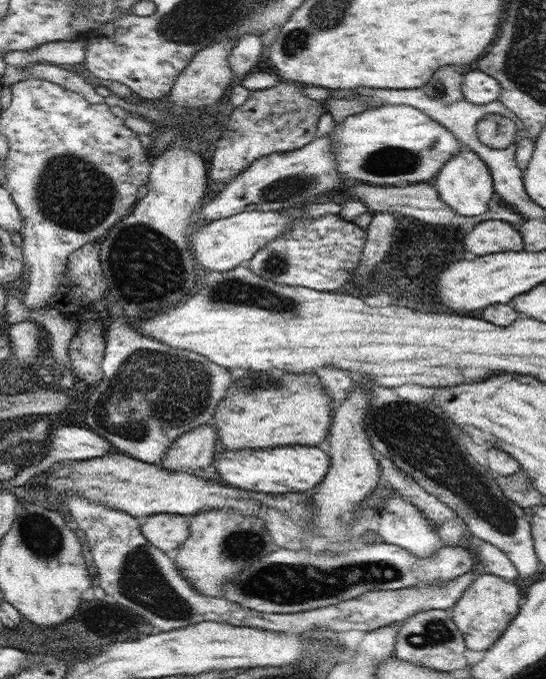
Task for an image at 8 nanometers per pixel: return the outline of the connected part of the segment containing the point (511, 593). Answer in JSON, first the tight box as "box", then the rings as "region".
{"box":[450,573,524,650],"region":[[[492,573],[478,574],[474,578],[474,582],[466,590],[464,594],[456,601],[456,604],[450,609],[451,618],[454,625],[464,637],[464,642],[470,650],[488,650],[500,638],[500,635],[512,623],[512,620],[517,616],[519,608],[524,599],[520,594],[518,585],[515,582],[508,582],[504,578],[500,578]]]}

